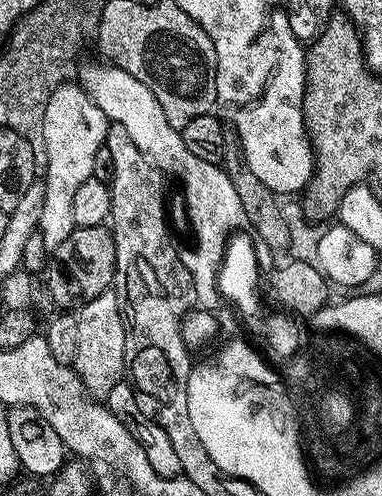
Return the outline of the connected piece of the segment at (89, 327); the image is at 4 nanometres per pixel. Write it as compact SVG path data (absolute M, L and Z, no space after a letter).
M114 289L102 291L93 301L84 303L75 315L77 321L77 353L73 364L79 380L85 385L92 399L106 400L113 385L124 382L125 368L125 325L119 294Z

